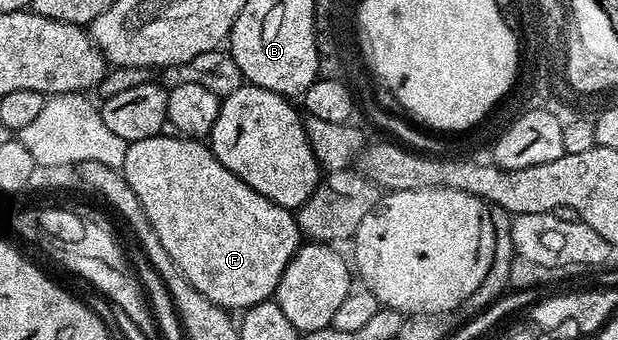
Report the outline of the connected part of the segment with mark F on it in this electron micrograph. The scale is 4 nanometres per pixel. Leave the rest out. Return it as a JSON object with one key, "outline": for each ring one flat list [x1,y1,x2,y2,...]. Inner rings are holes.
{"outline":[[164,132,129,142,121,171,128,187,137,194,165,252,197,292,228,312,248,310,253,304,266,302,274,295,281,272,285,272,289,260,301,245,299,226,292,211,249,188,245,180,229,172,229,168,217,160,210,145,193,138]]}

